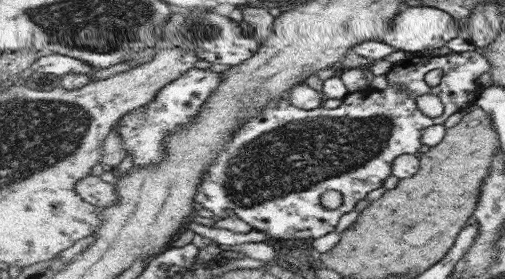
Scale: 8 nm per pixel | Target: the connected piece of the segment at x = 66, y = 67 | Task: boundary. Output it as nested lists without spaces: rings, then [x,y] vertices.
[[[56,53],[47,54],[40,60],[36,60],[33,63],[32,69],[44,74],[54,74],[60,80],[69,74],[92,76],[97,70],[95,66],[85,63],[83,60]]]

